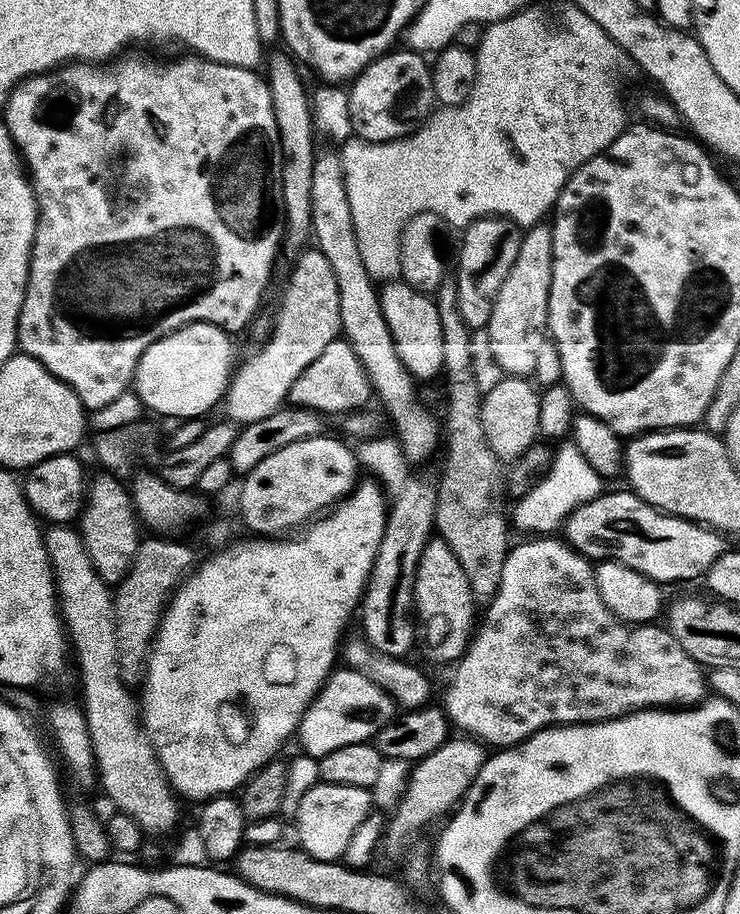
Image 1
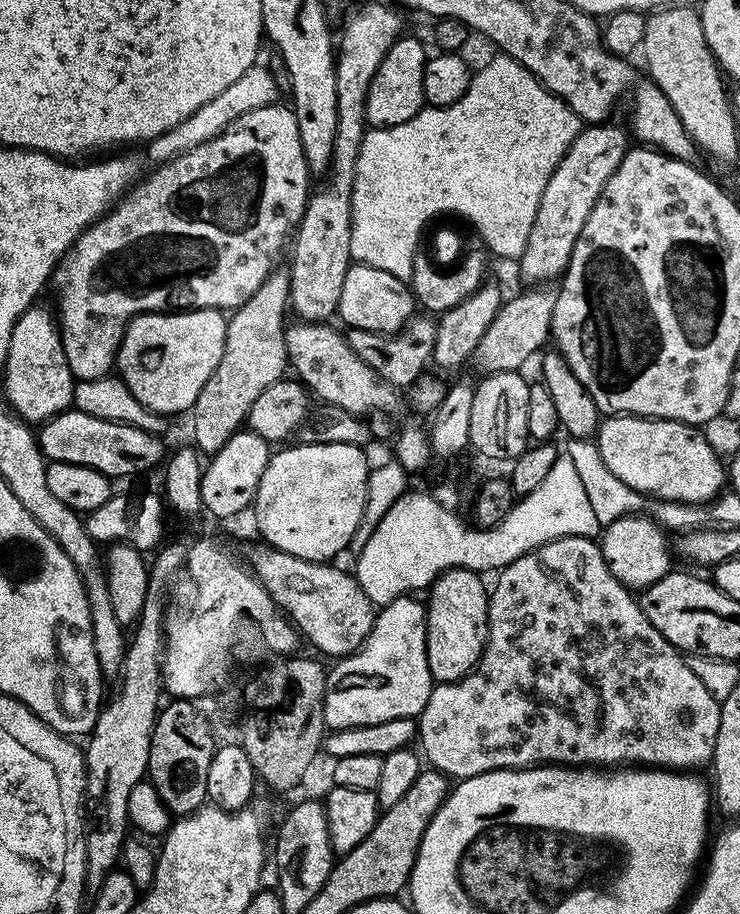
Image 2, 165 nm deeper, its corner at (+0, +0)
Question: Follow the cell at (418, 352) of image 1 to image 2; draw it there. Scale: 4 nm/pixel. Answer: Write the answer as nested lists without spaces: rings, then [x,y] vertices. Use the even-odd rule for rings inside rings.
[[[353,263],[342,282],[342,298],[338,309],[339,319],[345,320],[348,328],[361,328],[371,332],[395,334],[413,319],[414,297],[405,281],[386,274],[374,266]]]

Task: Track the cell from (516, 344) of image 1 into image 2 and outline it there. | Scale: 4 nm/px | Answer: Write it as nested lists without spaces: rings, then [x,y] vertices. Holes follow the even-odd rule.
[[[612,123],[583,127],[569,146],[562,162],[555,167],[550,181],[546,182],[538,214],[534,214],[534,226],[530,226],[530,238],[526,238],[526,250],[522,250],[522,254],[518,257],[520,276],[528,283],[525,285],[547,285],[552,282],[548,280],[555,281],[563,277],[564,271],[568,268],[574,242],[578,234],[582,234],[582,226],[586,226],[590,210],[596,205],[610,175],[621,164],[630,147],[627,129],[623,125],[620,127]]]

